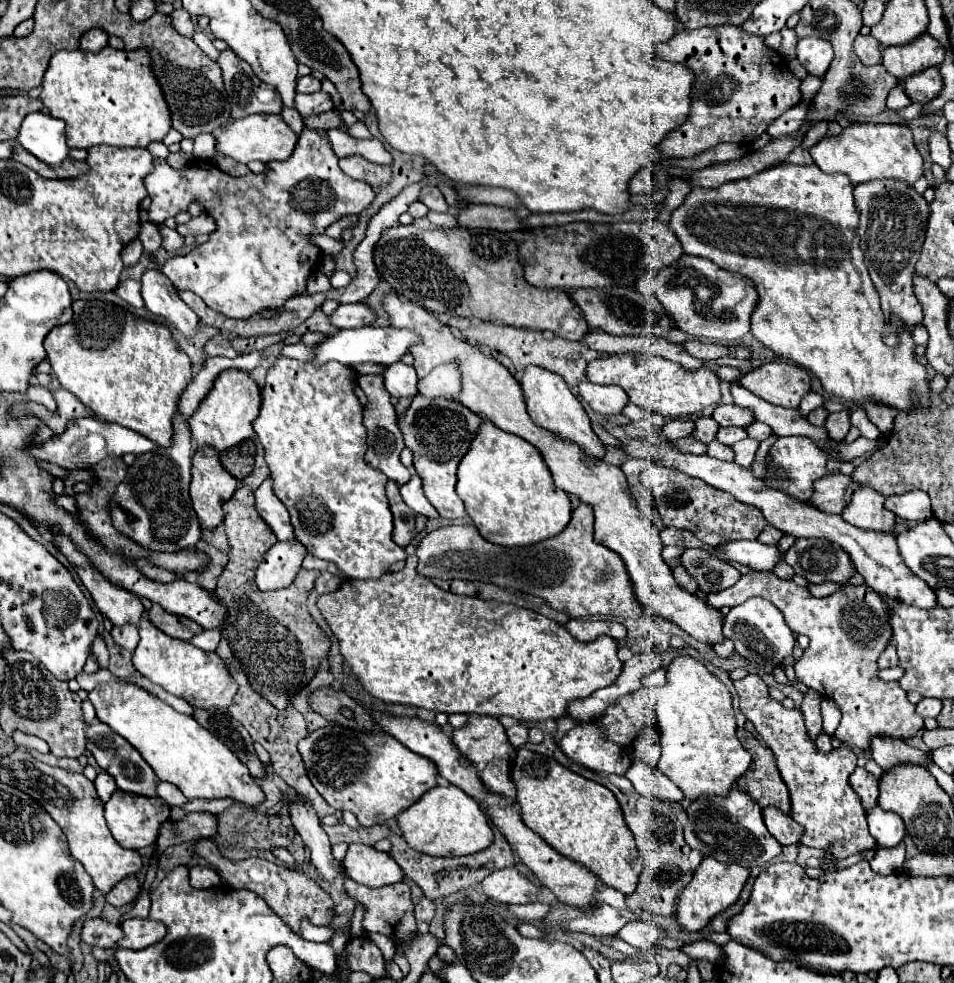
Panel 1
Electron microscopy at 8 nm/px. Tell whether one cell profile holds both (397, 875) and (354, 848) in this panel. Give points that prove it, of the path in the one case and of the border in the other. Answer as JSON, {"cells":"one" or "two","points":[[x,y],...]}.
{"cells":"one","points":[[395,875],[369,853]]}

